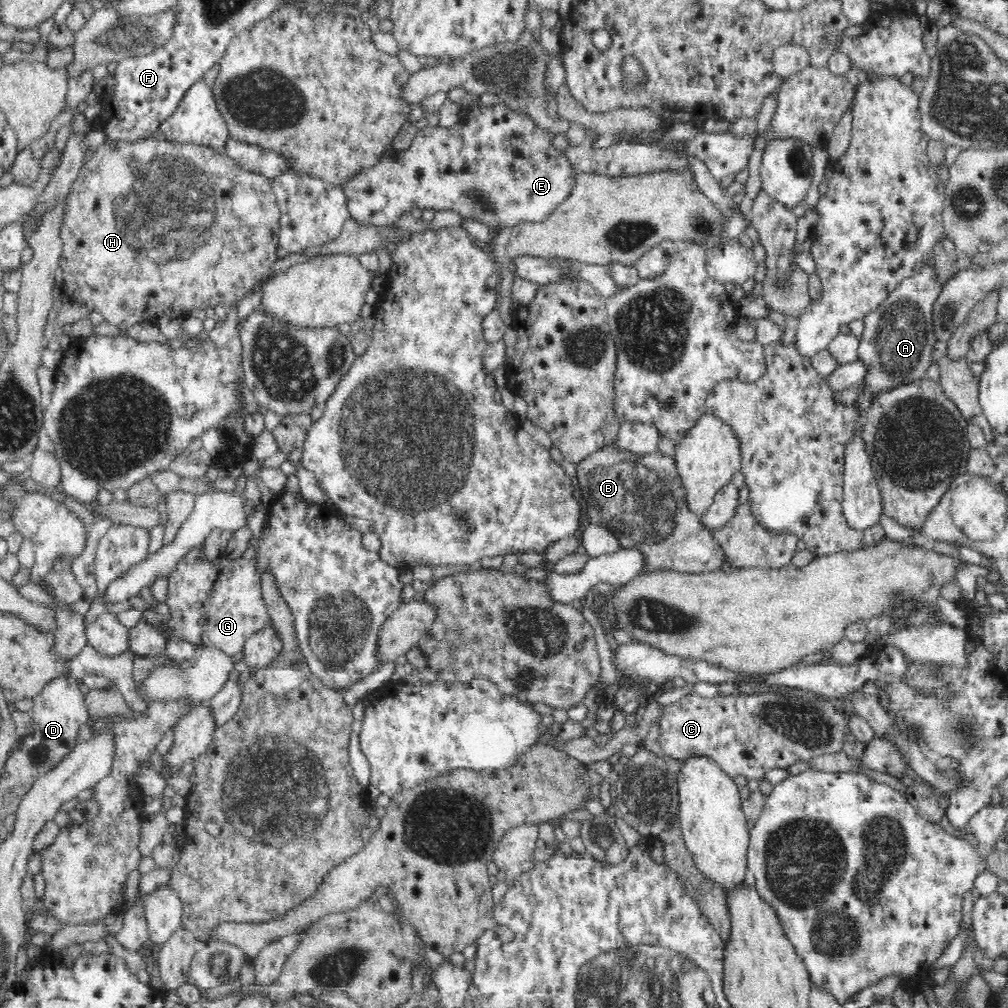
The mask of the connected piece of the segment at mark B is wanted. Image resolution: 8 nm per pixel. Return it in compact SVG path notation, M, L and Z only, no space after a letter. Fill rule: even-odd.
M614 443L586 456L576 465L574 484L580 488L582 520L610 531L619 548L633 548L644 558L638 575L676 571L696 575L718 568L727 570L722 549L686 502L686 487L678 476L675 456L656 452L640 455Z

